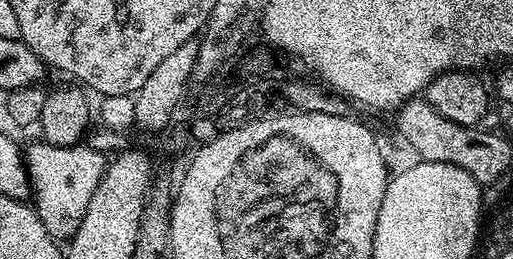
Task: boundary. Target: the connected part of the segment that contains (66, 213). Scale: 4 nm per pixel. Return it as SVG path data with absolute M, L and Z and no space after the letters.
M44 141L36 142L29 149L27 147L24 154L33 190L33 203L47 233L58 243L65 243L76 233L91 196L109 166L109 159L104 152L88 143L63 147Z

